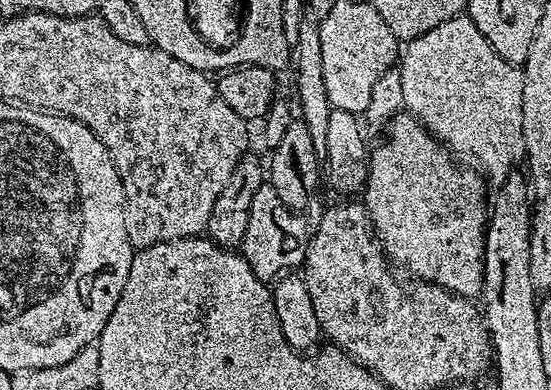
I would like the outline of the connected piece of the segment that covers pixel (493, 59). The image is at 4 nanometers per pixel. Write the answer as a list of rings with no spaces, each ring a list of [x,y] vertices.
[[[459,16],[452,20],[444,20],[444,24],[436,24],[436,28],[432,28],[428,32],[424,32],[424,36],[416,36],[409,39],[401,47],[400,57],[396,63],[396,73],[400,76],[400,88],[404,92],[403,107],[409,113],[413,114],[429,132],[435,140],[442,143],[451,154],[457,156],[463,163],[469,164],[473,169],[482,175],[483,179],[491,187],[496,188],[508,175],[515,169],[517,162],[521,163],[526,157],[526,145],[524,144],[524,76],[519,67],[513,66],[508,60],[504,60],[504,56],[500,56],[500,52],[496,52],[496,48],[492,48],[492,44],[488,44],[488,40],[484,40],[484,32],[480,32],[480,28],[476,28],[476,24],[468,16]]]

